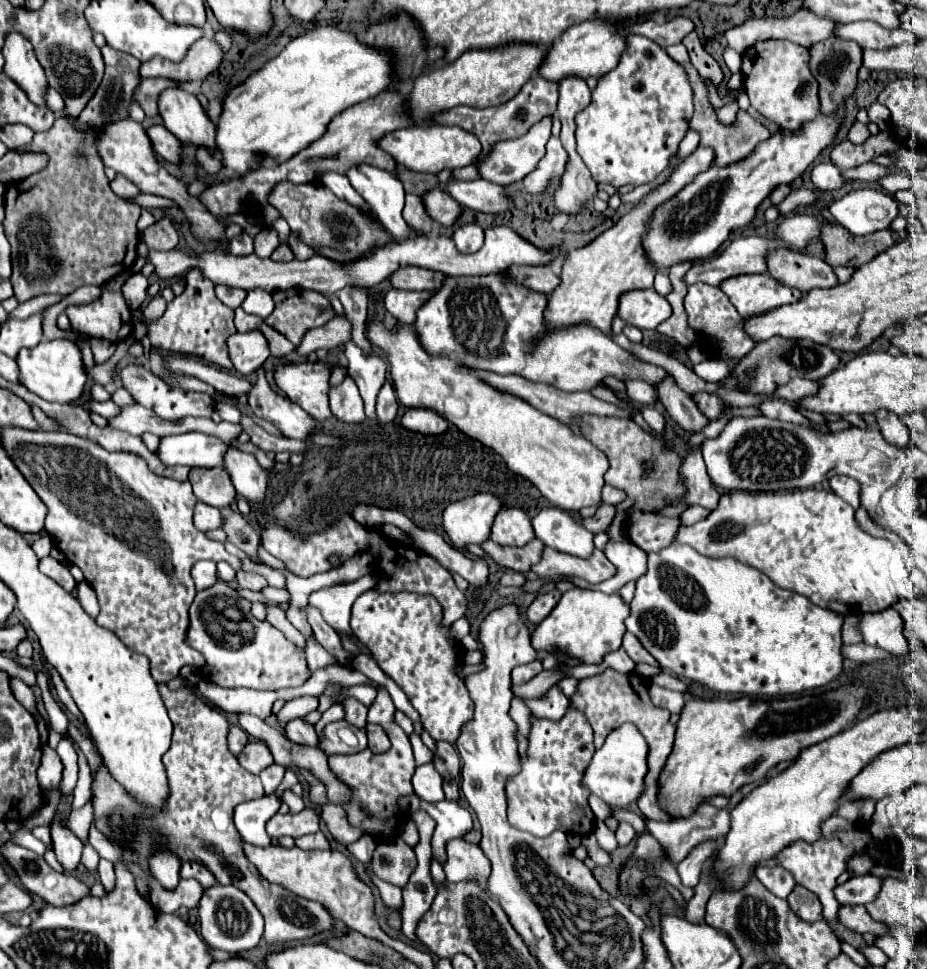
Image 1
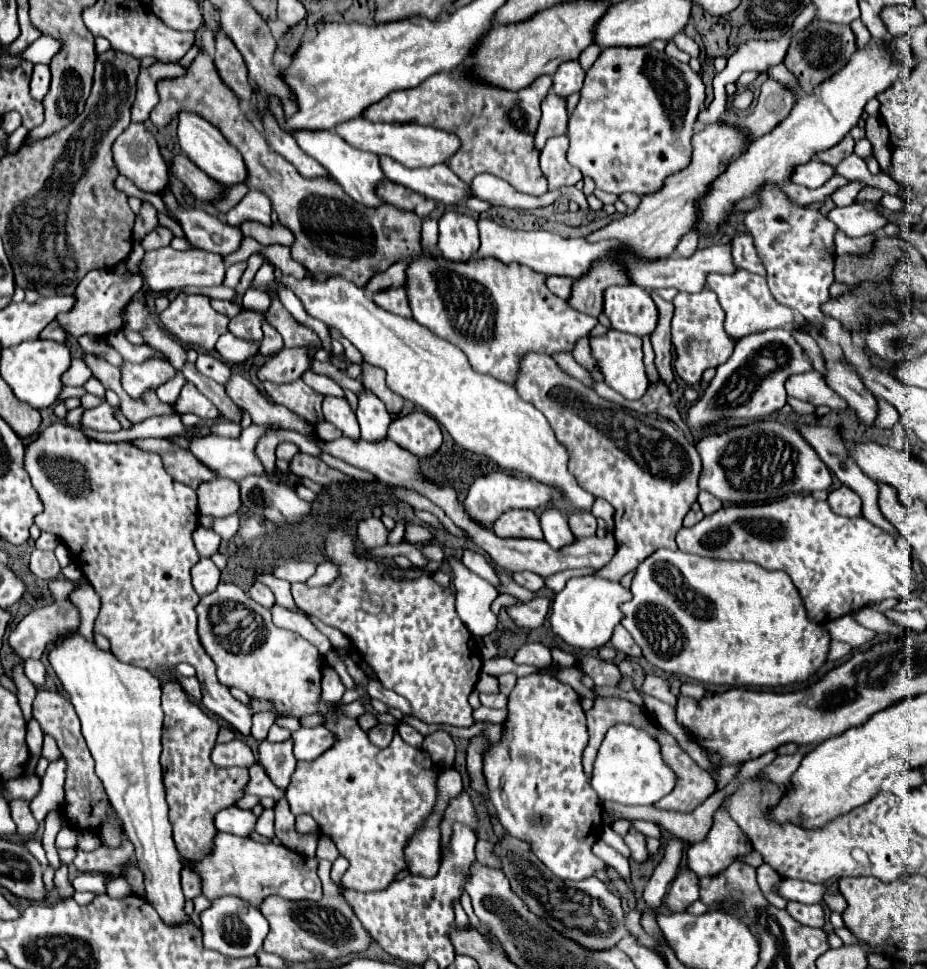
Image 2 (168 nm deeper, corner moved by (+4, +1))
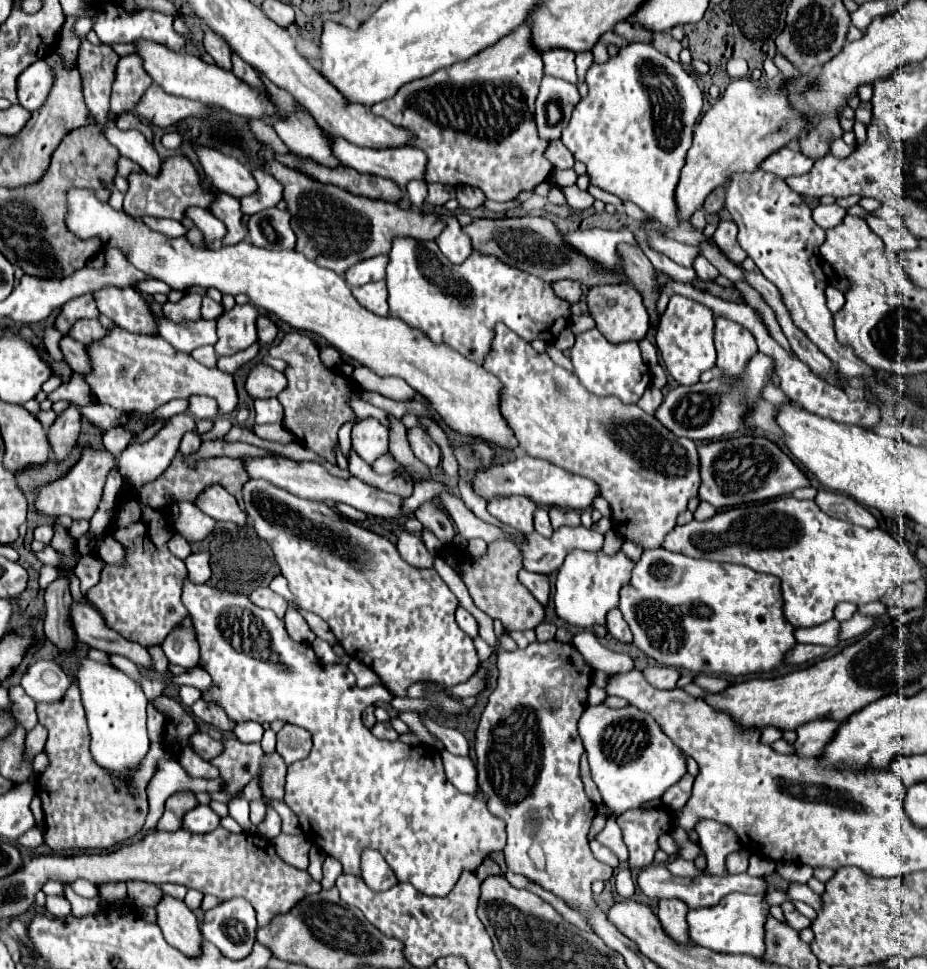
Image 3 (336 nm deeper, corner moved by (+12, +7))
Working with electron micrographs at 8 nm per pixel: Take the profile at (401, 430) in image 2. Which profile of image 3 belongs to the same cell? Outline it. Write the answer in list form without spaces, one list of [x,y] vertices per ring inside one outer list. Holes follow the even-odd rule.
[[[409,428],[407,430],[407,440],[411,444],[411,450],[413,454],[423,462],[427,464],[429,468],[435,468],[439,466],[441,462],[441,452],[439,452],[439,446],[429,438],[429,434],[421,428]]]

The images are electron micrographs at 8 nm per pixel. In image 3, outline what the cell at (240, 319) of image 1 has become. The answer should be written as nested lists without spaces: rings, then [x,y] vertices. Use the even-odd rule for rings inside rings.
[[[235,304],[229,312],[217,318],[219,342],[215,350],[219,356],[231,356],[257,342],[255,320],[259,310],[253,304]]]

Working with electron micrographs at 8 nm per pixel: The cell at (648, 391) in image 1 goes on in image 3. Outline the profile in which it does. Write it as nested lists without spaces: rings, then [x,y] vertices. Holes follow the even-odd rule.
[[[597,328],[575,336],[575,346],[571,348],[571,362],[575,366],[573,372],[587,390],[599,396],[613,394],[627,404],[637,404],[645,388],[651,384],[651,372],[641,358],[639,344],[635,340],[613,344]]]

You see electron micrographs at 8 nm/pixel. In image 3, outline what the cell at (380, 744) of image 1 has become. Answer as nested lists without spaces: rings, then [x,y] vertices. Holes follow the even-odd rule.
[[[377,722],[371,732],[377,736],[377,738],[383,738],[383,740],[397,740],[399,734],[389,726],[389,722]]]

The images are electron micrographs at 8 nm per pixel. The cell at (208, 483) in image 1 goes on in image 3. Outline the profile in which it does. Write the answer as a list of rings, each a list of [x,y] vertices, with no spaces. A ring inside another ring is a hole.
[[[211,484],[207,486],[207,490],[203,490],[197,500],[195,506],[209,514],[215,520],[223,520],[223,522],[235,522],[239,526],[247,524],[247,514],[239,510],[239,504],[235,500],[233,494],[229,494],[223,486],[219,484]]]

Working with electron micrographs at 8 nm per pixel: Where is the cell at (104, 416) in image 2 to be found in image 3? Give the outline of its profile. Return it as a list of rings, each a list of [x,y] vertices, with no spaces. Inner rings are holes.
[[[73,404],[61,416],[57,416],[55,424],[49,428],[47,438],[53,446],[57,460],[63,460],[65,454],[69,452],[69,448],[75,444],[79,428],[81,428],[81,420],[83,420],[83,414],[81,414],[79,406]]]

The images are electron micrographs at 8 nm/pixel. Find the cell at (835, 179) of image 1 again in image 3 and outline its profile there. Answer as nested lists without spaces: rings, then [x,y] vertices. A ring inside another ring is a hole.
[[[783,146],[769,158],[761,162],[761,168],[777,174],[779,178],[791,178],[791,176],[803,176],[813,168],[813,160],[801,154],[801,150],[793,150],[791,146]]]

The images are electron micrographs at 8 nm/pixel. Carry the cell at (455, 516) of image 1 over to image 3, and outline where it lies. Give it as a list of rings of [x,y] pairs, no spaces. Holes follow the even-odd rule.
[[[519,456],[507,464],[499,464],[499,466],[493,464],[489,468],[481,468],[473,474],[471,486],[473,486],[473,492],[485,498],[487,502],[499,496],[501,498],[525,496],[539,506],[559,506],[559,508],[573,508],[573,510],[589,508],[591,500],[599,496],[597,486],[589,478],[563,472],[563,468],[531,456]]]

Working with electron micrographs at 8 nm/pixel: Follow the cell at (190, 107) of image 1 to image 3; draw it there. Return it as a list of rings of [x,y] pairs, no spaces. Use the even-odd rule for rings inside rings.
[[[195,144],[193,150],[199,158],[201,168],[211,178],[211,182],[217,190],[227,192],[229,196],[235,196],[235,198],[253,194],[257,190],[255,178],[251,176],[249,168],[243,162],[239,162],[237,158],[227,156],[227,154],[219,152],[217,148],[201,146],[201,144]]]

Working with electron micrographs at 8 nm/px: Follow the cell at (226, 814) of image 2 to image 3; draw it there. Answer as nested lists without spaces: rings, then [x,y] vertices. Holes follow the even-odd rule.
[[[197,806],[193,810],[189,810],[183,818],[183,828],[191,830],[191,832],[211,832],[215,828],[219,828],[219,814],[211,808],[211,806]]]

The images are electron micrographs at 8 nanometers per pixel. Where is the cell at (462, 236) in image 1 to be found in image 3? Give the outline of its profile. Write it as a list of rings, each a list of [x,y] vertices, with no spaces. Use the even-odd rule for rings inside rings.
[[[437,214],[437,218],[445,224],[443,232],[437,236],[439,250],[447,256],[449,262],[461,264],[471,254],[471,238],[461,230],[461,224],[455,214]]]

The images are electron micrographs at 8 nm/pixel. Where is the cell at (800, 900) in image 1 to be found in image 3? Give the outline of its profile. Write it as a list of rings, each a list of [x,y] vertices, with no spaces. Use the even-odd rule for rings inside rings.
[[[789,900],[787,902],[783,902],[781,904],[781,908],[783,908],[783,914],[785,914],[785,920],[787,920],[787,924],[791,926],[791,928],[795,928],[795,930],[803,930],[803,928],[807,928],[807,926],[811,926],[811,920],[809,918],[805,918]]]

